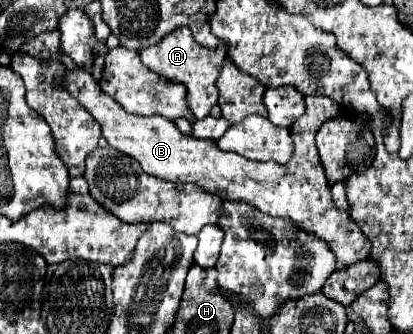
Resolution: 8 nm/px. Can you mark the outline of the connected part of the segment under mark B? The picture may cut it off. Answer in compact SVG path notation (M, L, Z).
M54 29L40 33L38 37L22 45L18 51L38 57L42 61L56 59L58 63L62 63L66 67L62 87L98 121L98 125L102 127L102 137L108 141L108 145L120 153L134 157L148 175L172 183L196 183L198 187L218 195L220 199L232 199L232 201L246 199L266 215L290 217L300 229L306 229L308 233L322 237L334 251L340 267L354 265L370 255L370 241L366 239L366 235L358 229L358 225L354 225L354 221L346 211L334 207L330 195L330 183L324 175L324 167L320 163L314 145L314 137L322 127L322 121L328 121L330 117L334 117L334 113L340 113L334 101L320 95L306 97L306 113L298 117L298 121L294 121L294 125L290 127L294 139L292 159L286 165L278 165L276 161L260 163L246 159L238 153L222 151L212 139L186 137L178 131L176 123L164 117L134 117L126 113L116 101L110 101L110 97L106 97L106 93L100 91L100 85L96 83L94 77L90 77L90 73L78 69L78 65L74 65L70 57L60 55L58 45L60 45L60 35Z

